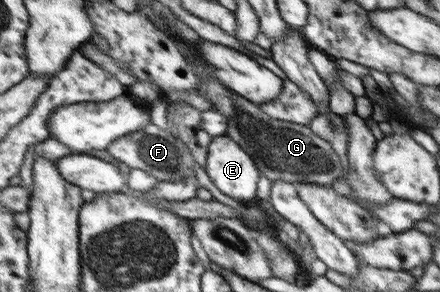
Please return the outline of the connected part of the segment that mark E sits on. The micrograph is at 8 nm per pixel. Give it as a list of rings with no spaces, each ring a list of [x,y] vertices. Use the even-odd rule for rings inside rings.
[[[226,134],[213,137],[204,169],[222,194],[243,204],[256,198],[256,182],[260,178],[256,165],[243,146]]]

